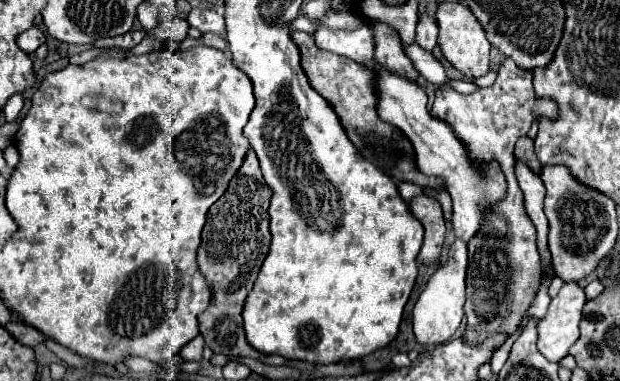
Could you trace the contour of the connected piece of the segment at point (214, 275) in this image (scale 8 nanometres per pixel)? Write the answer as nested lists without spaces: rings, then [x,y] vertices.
[[[250,149],[242,167],[230,181],[224,197],[220,197],[212,207],[202,229],[202,243],[198,249],[198,267],[212,289],[210,307],[198,317],[200,333],[206,345],[214,353],[226,357],[252,357],[262,359],[264,355],[248,345],[242,327],[244,301],[256,281],[262,261],[270,247],[270,217],[268,205],[272,199],[272,189],[266,185],[256,153]]]

